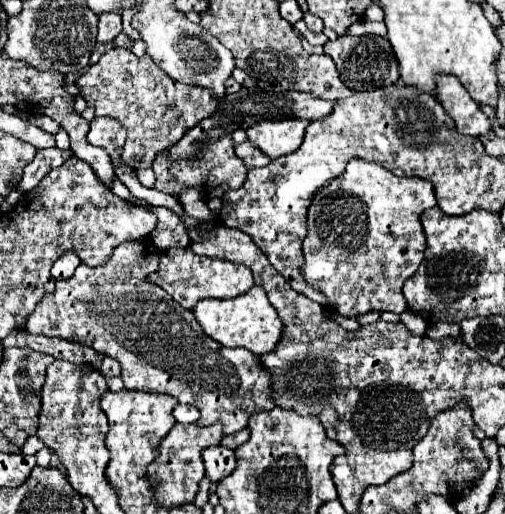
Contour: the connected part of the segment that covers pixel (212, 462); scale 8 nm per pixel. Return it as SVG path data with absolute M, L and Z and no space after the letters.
M207 447L203 453L203 463L205 463L205 473L207 477L217 483L221 481L223 477L227 477L229 473L235 471L235 453L227 447Z

